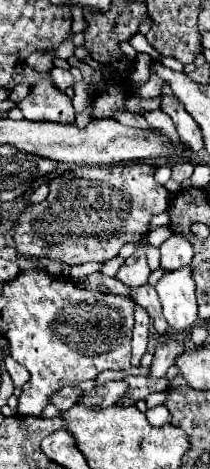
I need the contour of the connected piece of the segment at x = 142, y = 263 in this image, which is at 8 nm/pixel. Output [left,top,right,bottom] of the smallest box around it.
[116,238,150,287]

